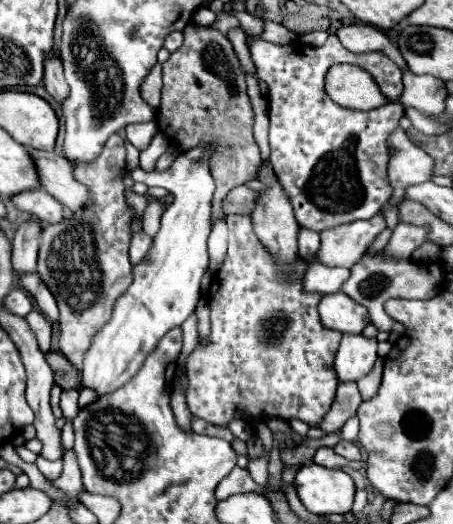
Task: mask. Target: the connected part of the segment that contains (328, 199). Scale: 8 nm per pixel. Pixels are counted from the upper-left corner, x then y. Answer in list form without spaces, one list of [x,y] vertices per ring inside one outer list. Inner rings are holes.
[[[330,34],[324,46],[308,46],[308,44],[300,42],[300,40],[296,40],[296,42],[292,42],[292,44],[286,44],[286,46],[278,46],[278,44],[270,44],[270,42],[262,42],[262,40],[258,40],[258,42],[254,42],[254,44],[250,46],[250,52],[252,52],[254,66],[256,66],[256,76],[268,84],[270,150],[272,150],[272,152],[270,152],[270,162],[272,162],[272,166],[274,166],[274,170],[276,170],[276,176],[280,176],[280,182],[282,182],[284,190],[286,190],[288,196],[290,196],[290,202],[292,202],[292,206],[294,206],[294,214],[296,214],[298,224],[300,224],[300,226],[308,226],[310,230],[320,232],[320,230],[326,230],[326,228],[332,228],[332,226],[348,224],[348,222],[354,222],[354,220],[366,220],[366,218],[372,218],[374,214],[378,214],[380,208],[384,206],[384,202],[392,196],[392,186],[390,186],[390,180],[388,180],[388,158],[390,158],[390,154],[388,154],[388,146],[386,146],[386,136],[388,136],[392,130],[396,130],[398,120],[404,116],[402,104],[398,102],[398,98],[400,98],[400,94],[402,94],[402,72],[400,72],[400,68],[396,68],[396,64],[394,64],[384,52],[354,54],[354,52],[346,50],[346,48],[342,46],[342,42],[338,40],[336,34]],[[340,62],[346,62],[346,64],[358,64],[358,66],[362,66],[364,70],[368,70],[368,72],[374,76],[374,80],[378,82],[382,94],[388,96],[392,102],[398,102],[398,104],[384,104],[384,106],[380,106],[380,108],[376,108],[376,110],[366,110],[366,112],[362,112],[362,110],[350,110],[350,108],[342,108],[342,106],[335,104],[330,100],[330,96],[326,94],[326,90],[324,90],[324,76],[326,76],[326,72],[328,72],[328,68],[330,68],[332,64],[340,64]]]

